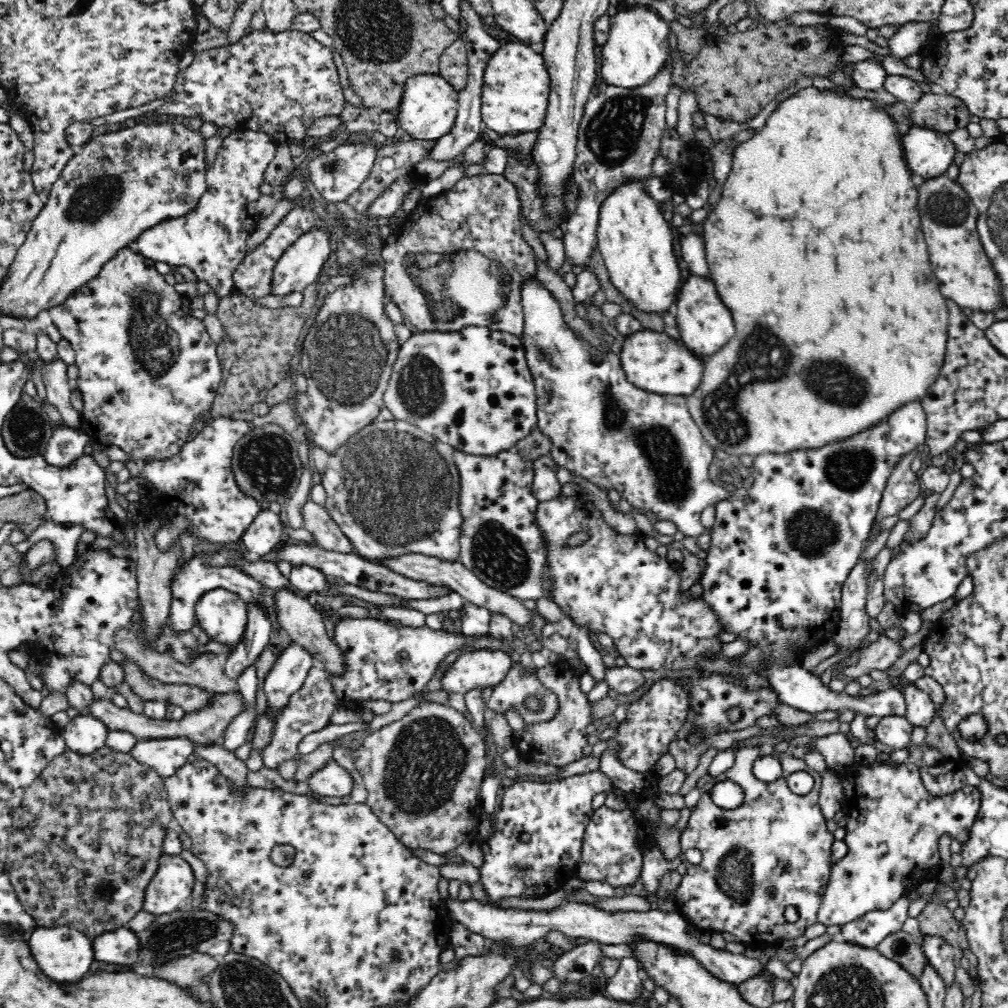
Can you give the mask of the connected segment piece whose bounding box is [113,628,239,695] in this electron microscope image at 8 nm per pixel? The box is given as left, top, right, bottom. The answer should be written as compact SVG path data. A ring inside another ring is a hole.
M131 628L119 629L113 636L113 639L116 649L122 654L125 654L128 658L131 658L131 660L137 660L139 667L148 676L163 684L184 684L192 688L206 690L213 695L216 693L228 693L239 690L238 684L230 679L229 676L226 676L224 672L225 661L223 653L199 655L193 662L190 662L190 664L184 664L183 662L178 662L176 659L173 659L170 655L156 652L154 648L144 647L144 645L140 644L135 632Z

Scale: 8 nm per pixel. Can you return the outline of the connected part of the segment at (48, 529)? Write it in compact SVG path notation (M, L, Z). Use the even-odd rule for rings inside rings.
M49 520L39 527L29 536L29 538L17 544L16 550L24 554L30 547L40 540L48 540L54 544L56 554L54 561L63 568L68 568L72 564L75 556L75 545L85 528L82 524L73 525L70 528L64 528L60 524L55 524Z

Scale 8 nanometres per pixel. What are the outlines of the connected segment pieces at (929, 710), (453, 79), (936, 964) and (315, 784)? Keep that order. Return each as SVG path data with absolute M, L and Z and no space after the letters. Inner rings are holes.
M908 684L905 687L903 696L907 704L906 719L913 727L928 727L938 712L930 696L926 692L918 689L918 686L914 684Z
M459 37L439 58L439 74L457 91L466 86L468 80L468 59L465 41Z
M922 934L922 952L929 966L942 977L944 985L948 988L954 983L954 947L948 944L942 937Z
M334 760L328 762L326 768L315 772L308 780L309 788L320 796L350 796L355 785L354 777L348 768L338 765Z

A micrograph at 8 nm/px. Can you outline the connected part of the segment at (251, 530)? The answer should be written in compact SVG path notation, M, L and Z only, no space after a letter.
M262 509L241 536L242 544L248 551L259 555L268 554L280 543L280 535L283 533L281 524L284 520L283 514Z

